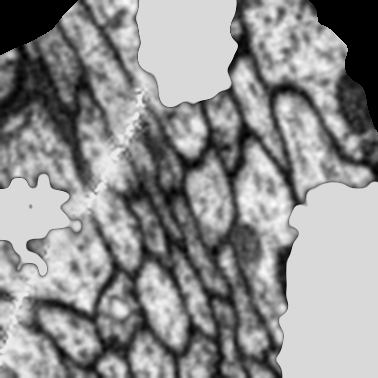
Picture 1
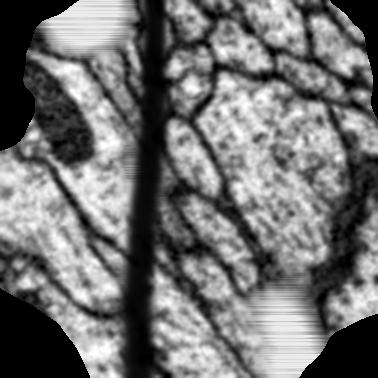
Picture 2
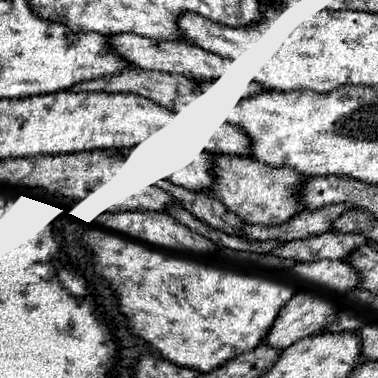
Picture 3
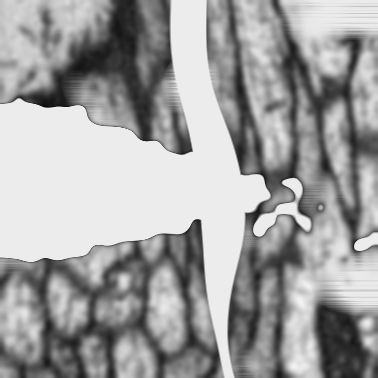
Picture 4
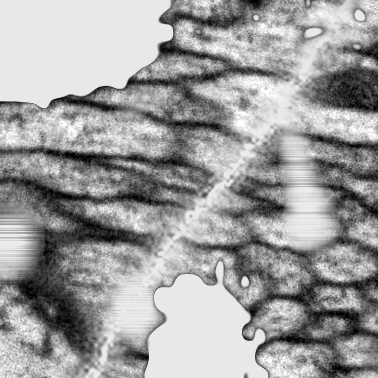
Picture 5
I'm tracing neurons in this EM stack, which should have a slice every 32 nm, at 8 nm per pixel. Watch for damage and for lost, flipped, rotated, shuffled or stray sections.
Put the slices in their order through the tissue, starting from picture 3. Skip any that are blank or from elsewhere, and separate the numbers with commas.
3, 5, 4, 2, 1

